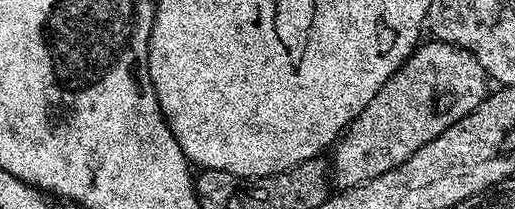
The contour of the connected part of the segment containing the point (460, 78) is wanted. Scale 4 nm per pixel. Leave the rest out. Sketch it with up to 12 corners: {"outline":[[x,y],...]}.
{"outline":[[451,43],[415,47],[339,138],[335,188],[412,157],[486,99]]}

